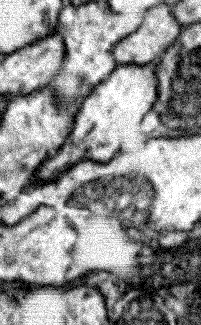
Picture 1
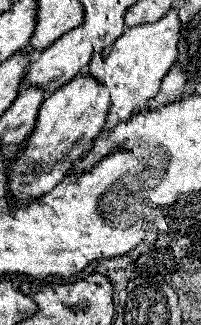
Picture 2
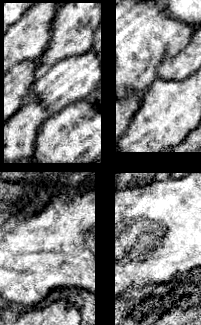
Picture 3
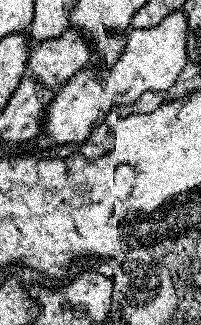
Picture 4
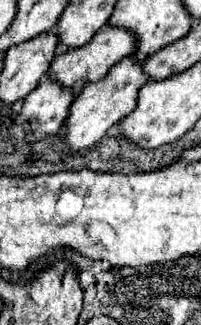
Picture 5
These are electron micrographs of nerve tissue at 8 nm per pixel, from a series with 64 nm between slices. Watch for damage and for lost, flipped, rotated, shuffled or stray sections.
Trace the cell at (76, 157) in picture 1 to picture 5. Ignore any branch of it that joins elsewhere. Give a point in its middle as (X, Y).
(165, 111)

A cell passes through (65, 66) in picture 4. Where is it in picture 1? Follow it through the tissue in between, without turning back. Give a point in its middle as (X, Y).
(21, 74)

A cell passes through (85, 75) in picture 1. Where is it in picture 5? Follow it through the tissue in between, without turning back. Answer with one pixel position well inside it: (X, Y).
(157, 17)

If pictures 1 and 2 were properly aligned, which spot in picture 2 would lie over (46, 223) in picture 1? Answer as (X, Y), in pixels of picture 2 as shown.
(46, 218)

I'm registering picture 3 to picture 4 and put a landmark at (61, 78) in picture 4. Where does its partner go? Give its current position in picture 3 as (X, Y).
(72, 97)

